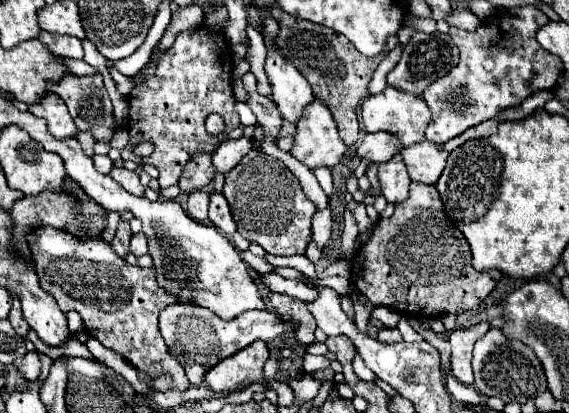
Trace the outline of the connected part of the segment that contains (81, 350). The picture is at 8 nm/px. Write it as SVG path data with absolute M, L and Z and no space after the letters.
M30 329L26 339L29 339L34 344L38 352L47 355L52 360L64 355L68 357L82 357L87 360L91 360L93 358L92 354L90 354L89 350L86 348L86 345L81 344L76 339L70 339L66 343L57 347L47 346L39 339L33 329Z

